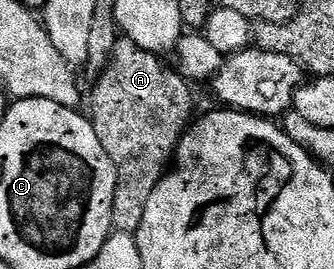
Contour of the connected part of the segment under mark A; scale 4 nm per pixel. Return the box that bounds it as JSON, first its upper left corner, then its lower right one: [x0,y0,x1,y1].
[89,37,195,235]

